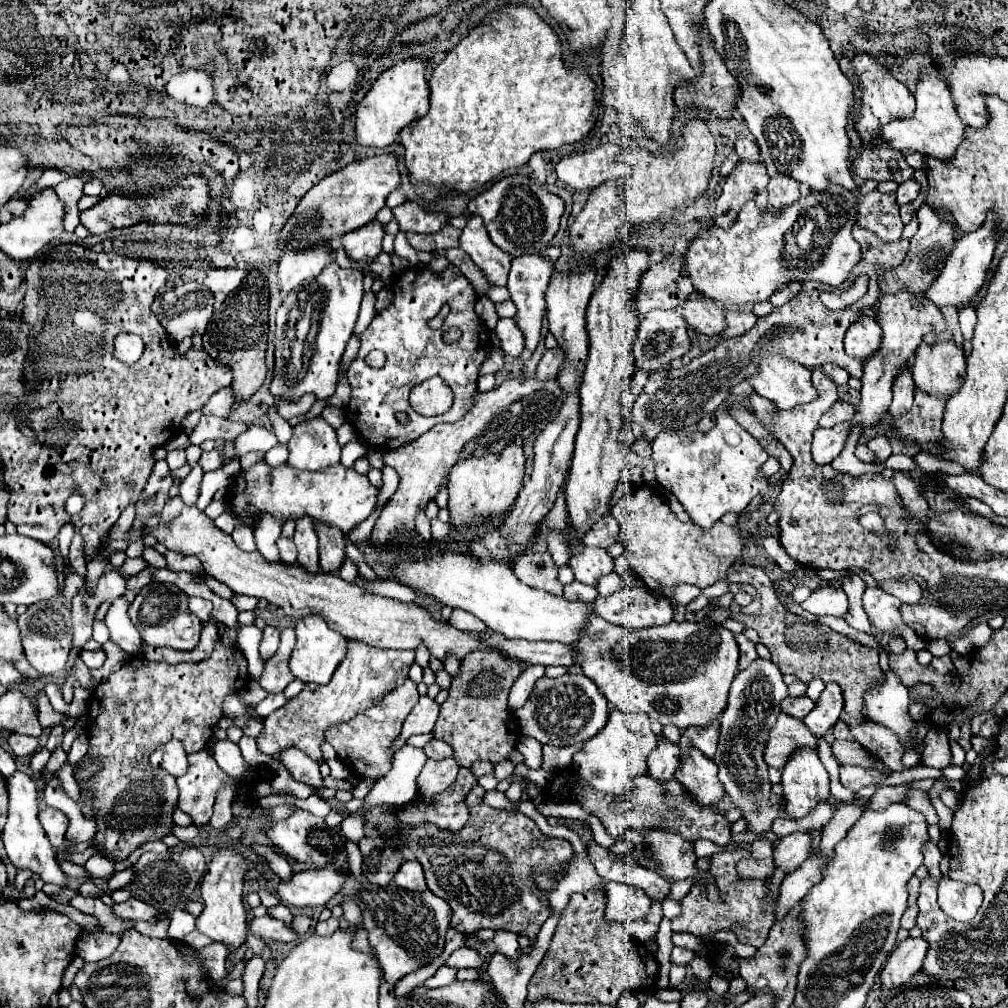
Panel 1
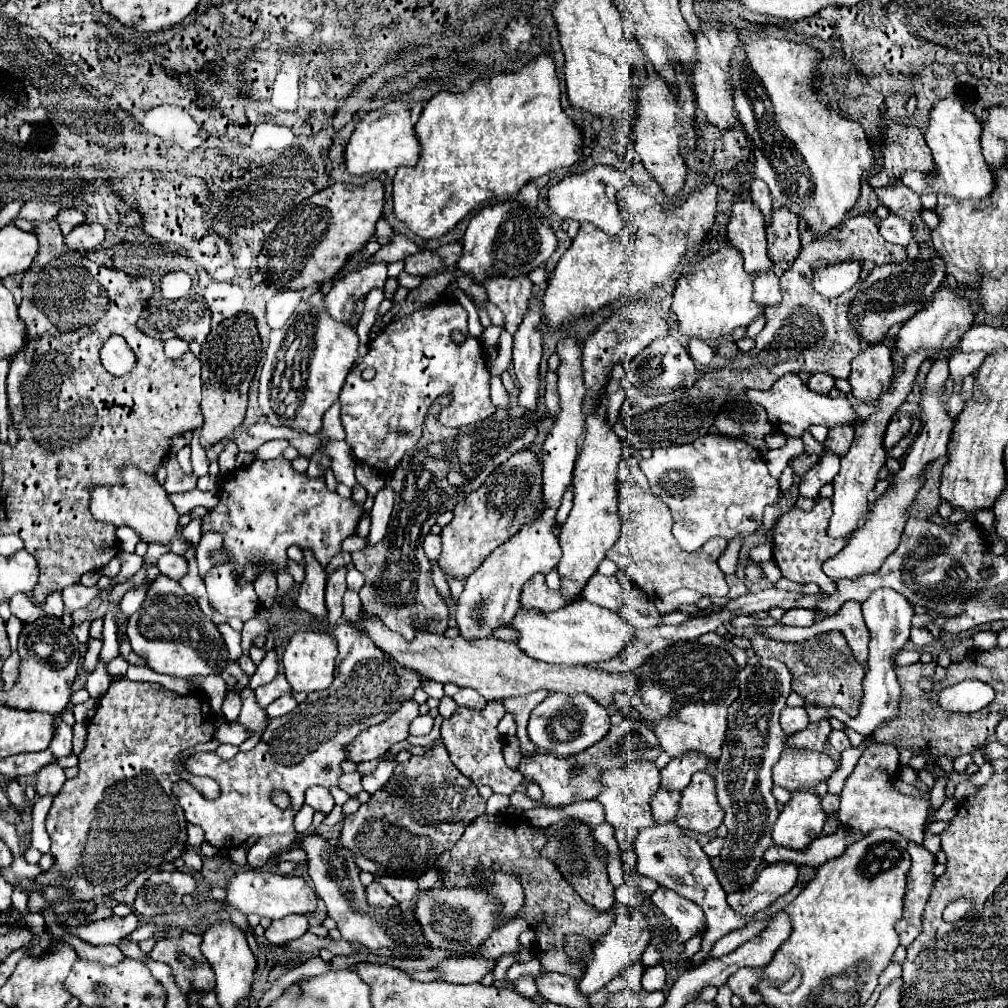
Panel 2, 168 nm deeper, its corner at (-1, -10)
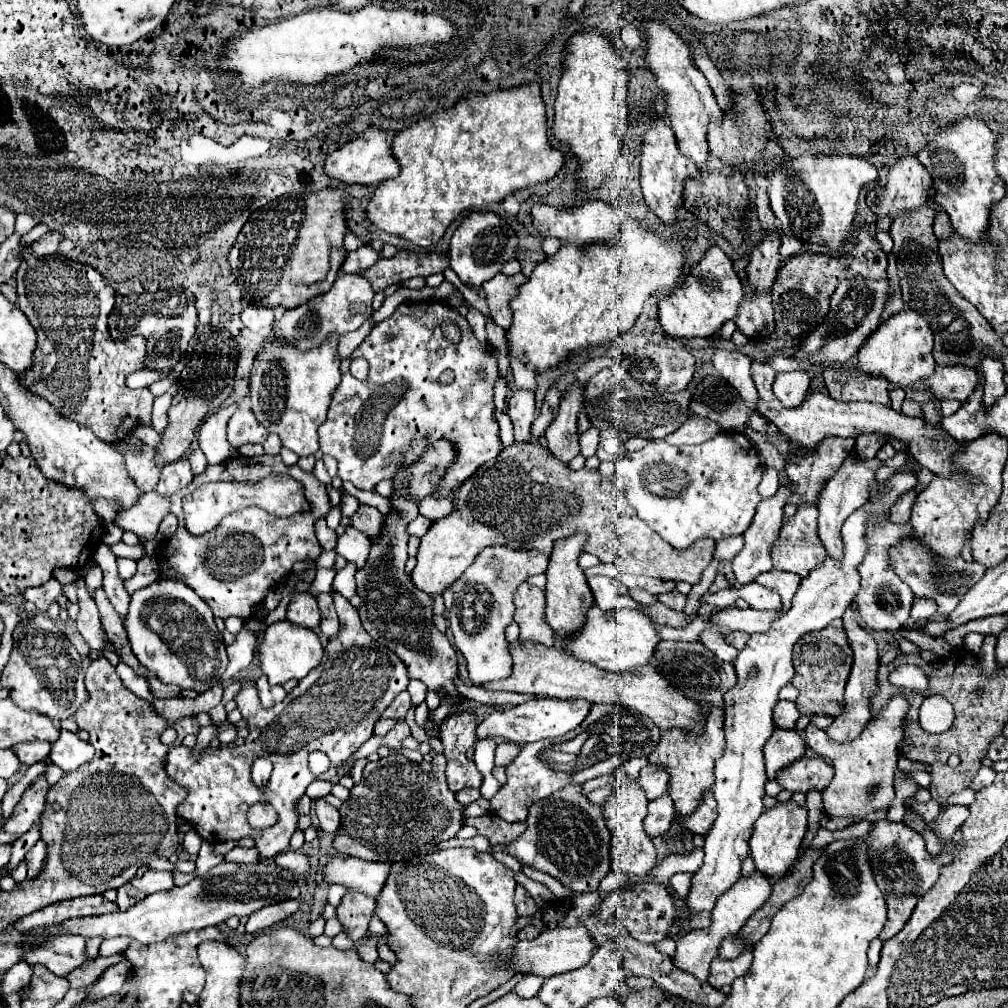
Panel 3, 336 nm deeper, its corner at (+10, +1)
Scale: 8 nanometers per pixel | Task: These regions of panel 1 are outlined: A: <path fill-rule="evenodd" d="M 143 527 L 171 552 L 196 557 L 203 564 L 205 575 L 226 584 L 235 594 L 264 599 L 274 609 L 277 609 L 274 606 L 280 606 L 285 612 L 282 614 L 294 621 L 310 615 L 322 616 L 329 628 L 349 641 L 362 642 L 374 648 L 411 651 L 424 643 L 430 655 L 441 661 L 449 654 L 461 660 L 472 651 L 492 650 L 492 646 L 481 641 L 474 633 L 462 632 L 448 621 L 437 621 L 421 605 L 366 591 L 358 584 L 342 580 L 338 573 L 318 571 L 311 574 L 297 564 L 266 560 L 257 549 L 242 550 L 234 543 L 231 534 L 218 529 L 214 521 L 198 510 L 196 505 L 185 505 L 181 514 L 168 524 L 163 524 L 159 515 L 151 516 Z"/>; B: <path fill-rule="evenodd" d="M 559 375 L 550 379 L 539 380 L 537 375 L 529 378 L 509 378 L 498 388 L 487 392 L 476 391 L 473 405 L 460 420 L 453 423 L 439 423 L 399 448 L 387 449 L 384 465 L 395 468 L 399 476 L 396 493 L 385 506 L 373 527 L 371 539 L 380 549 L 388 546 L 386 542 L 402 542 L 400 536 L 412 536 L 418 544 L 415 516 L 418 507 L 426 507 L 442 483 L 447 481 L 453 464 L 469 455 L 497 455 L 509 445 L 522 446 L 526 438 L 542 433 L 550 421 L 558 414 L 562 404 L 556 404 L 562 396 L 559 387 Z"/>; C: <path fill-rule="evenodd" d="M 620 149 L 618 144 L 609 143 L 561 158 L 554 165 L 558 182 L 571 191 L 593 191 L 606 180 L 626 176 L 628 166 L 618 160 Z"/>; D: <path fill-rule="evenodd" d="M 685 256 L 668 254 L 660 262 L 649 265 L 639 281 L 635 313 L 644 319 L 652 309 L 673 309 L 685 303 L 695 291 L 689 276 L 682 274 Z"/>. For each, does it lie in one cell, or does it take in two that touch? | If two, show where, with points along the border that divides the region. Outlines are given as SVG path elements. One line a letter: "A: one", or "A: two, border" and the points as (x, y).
A: one
B: one
C: one
D: one

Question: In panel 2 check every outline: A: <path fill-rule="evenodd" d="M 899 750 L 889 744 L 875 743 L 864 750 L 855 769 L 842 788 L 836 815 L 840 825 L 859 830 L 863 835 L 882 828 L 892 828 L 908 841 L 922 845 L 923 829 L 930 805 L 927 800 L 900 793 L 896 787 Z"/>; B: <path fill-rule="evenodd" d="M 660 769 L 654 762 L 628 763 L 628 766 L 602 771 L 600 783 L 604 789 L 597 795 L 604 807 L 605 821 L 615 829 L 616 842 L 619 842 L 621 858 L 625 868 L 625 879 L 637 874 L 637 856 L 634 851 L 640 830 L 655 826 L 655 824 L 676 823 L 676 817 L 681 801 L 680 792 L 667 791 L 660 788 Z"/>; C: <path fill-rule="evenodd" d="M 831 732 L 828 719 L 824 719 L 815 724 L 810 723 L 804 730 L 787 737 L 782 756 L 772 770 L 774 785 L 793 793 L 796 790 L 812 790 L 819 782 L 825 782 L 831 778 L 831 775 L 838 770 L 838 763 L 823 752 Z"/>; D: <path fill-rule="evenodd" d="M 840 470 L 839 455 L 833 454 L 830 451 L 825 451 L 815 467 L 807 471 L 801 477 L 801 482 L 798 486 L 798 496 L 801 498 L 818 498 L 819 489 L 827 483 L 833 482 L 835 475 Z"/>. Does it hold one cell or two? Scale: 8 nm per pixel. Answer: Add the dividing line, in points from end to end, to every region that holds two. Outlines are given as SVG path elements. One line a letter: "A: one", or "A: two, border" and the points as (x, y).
A: one
B: two, border (659, 786), (652, 795), (650, 802), (655, 823)
C: two, border (786, 746), (804, 749), (822, 752)
D: one

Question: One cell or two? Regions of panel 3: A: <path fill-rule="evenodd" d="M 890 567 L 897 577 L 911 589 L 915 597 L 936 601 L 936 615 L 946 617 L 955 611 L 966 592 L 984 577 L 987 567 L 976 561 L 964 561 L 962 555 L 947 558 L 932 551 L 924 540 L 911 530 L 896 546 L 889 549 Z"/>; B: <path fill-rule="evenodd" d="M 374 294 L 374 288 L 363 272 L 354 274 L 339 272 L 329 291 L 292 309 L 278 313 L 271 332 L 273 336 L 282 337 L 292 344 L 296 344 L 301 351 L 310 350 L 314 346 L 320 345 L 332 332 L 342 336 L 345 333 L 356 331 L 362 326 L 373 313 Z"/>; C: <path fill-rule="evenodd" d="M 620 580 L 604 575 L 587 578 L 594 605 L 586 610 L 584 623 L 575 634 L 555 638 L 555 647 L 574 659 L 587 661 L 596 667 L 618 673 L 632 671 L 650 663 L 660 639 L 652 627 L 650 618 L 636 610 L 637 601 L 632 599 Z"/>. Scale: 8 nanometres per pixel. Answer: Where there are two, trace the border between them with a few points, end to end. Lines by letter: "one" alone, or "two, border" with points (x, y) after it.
A: one
B: one
C: two, border (594, 604), (606, 611), (625, 607), (635, 609)

